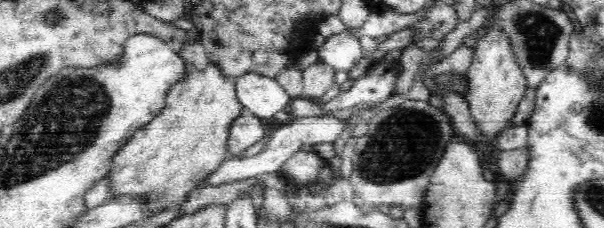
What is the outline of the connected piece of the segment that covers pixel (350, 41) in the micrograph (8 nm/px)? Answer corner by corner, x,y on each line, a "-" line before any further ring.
345,32
326,38
324,44
317,48
320,60
336,71
349,72
362,57
363,49
359,39
353,33

